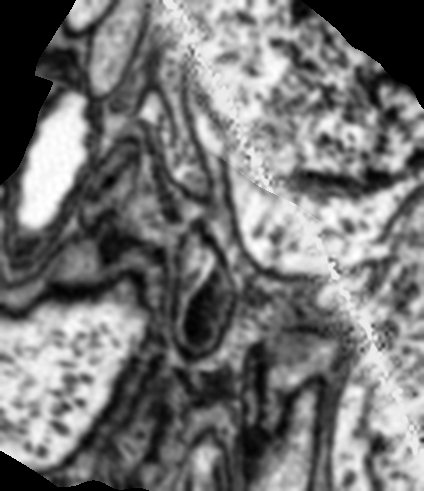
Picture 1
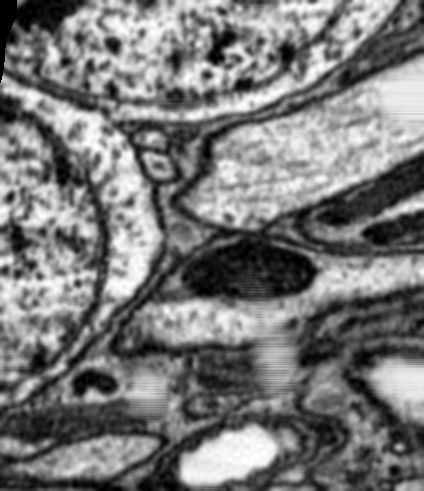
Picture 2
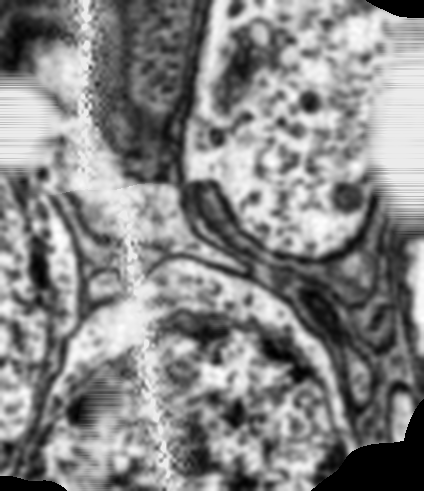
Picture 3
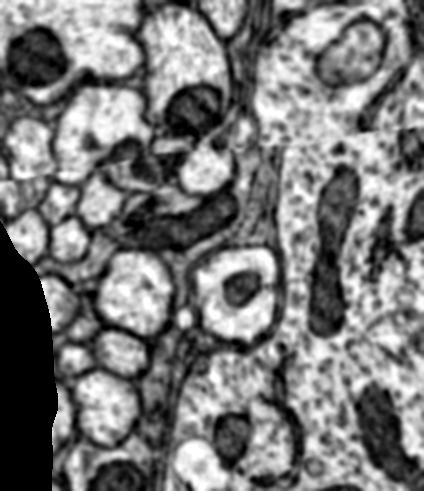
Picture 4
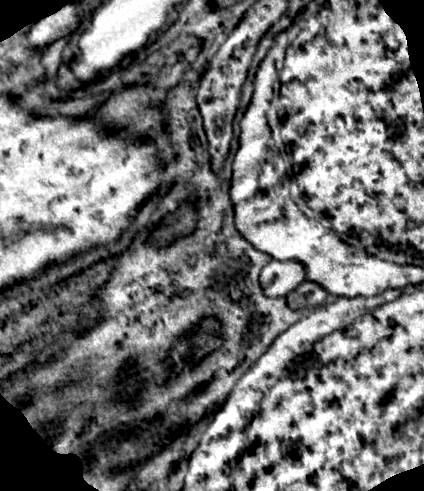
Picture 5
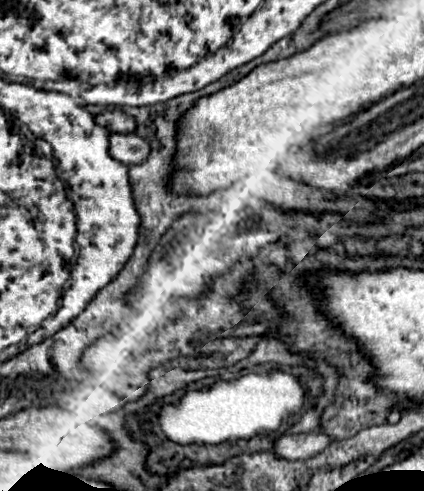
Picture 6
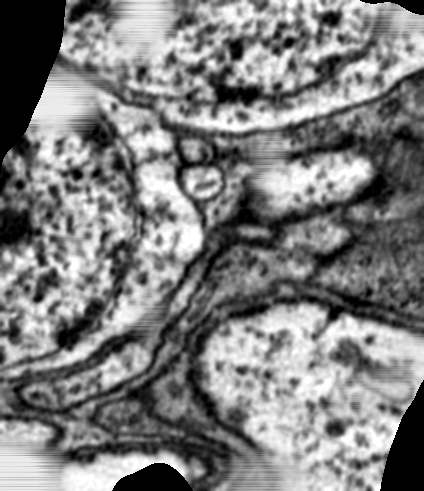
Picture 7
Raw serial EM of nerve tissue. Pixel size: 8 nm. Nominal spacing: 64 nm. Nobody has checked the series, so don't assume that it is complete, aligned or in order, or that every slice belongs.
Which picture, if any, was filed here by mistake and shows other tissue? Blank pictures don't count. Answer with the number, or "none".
4

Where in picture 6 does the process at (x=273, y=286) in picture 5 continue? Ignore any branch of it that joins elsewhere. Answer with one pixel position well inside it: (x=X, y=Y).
(x=130, y=149)

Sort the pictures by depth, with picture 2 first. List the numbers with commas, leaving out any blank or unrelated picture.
2, 6, 1, 5, 7, 3

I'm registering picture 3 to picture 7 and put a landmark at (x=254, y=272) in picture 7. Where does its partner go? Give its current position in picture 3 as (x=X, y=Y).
(x=202, y=208)

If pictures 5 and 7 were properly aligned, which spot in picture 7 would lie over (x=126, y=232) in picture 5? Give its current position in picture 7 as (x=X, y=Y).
(x=290, y=310)

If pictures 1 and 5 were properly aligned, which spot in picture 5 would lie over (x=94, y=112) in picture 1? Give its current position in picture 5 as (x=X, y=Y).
(x=173, y=6)

